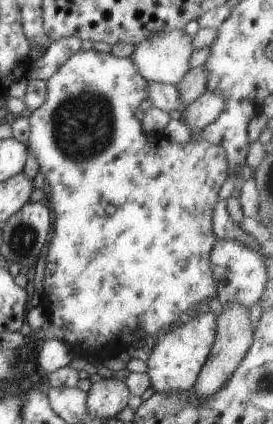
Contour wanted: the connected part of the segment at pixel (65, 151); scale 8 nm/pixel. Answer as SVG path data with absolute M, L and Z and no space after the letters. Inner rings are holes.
M92 48L78 50L48 79L46 101L30 115L27 146L30 153L36 157L39 171L50 186L51 195L48 202L55 217L54 235L48 247L43 279L43 294L46 295L46 301L50 303L50 311L52 311L51 325L42 327L38 331L32 330L31 335L36 340L56 339L64 343L68 341L72 349L96 349L104 353L120 353L148 335L161 335L168 331L186 320L188 311L196 307L198 303L209 304L217 297L218 281L214 279L212 267L210 267L210 253L218 240L212 229L212 211L217 204L220 188L229 176L227 153L221 145L202 139L181 144L174 143L168 138L161 139L145 134L141 121L134 113L138 111L140 103L148 97L148 83L149 81L140 75L138 67L134 65L130 57L116 57L111 53L98 52ZM58 327L66 331L66 339L58 339Z

